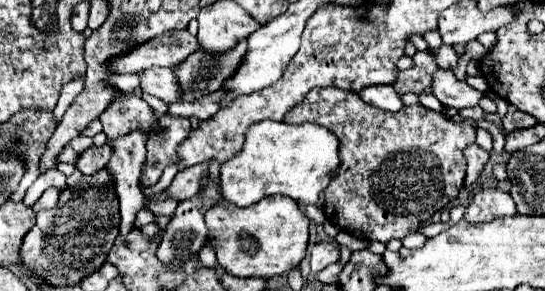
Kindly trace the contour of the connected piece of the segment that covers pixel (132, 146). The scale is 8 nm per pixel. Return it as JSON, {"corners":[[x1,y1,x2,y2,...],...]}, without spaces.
{"corners":[[126,135,126,139,108,139,108,143,114,147,114,155,106,169,120,201,120,237,126,237,134,229,136,213,146,205,146,197,138,187,140,165,146,159,146,139,142,135]]}

